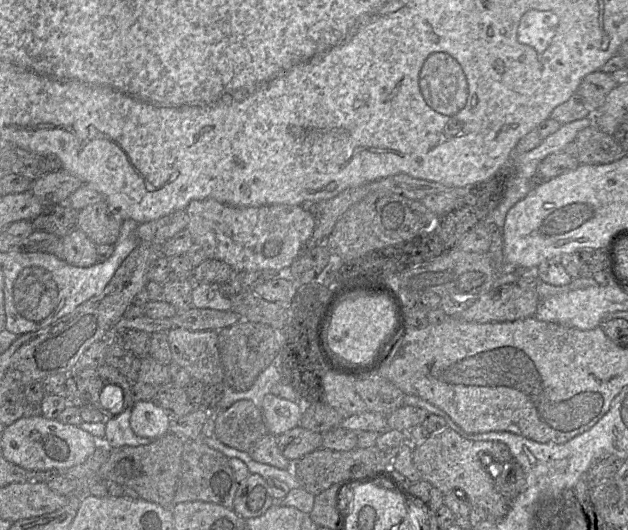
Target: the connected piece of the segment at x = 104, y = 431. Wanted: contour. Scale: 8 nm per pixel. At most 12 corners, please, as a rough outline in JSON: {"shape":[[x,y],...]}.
{"shape":[[131,409],[78,427],[109,449],[150,444],[131,429]]}

